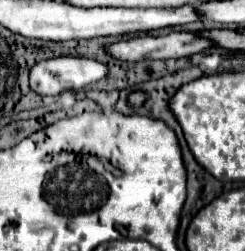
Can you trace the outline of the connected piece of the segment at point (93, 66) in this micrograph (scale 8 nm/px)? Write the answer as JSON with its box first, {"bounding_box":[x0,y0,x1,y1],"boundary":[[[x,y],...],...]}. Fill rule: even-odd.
{"bounding_box":[30,56,108,96],"boundary":[[[60,56],[38,62],[30,70],[30,86],[42,96],[56,96],[64,90],[82,90],[108,76],[108,66],[92,58]]]}

